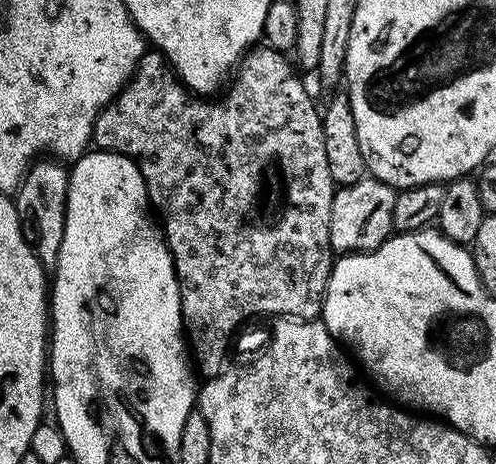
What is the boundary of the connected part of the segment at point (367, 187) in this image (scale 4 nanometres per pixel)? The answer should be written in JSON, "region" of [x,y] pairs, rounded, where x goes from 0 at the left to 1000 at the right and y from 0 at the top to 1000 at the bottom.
{"region":[[[742,377],[724,394],[685,401],[667,438],[667,532],[673,547],[748,545],[766,532],[794,500],[800,418],[802,409]]]}

